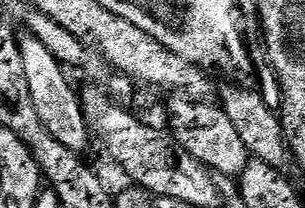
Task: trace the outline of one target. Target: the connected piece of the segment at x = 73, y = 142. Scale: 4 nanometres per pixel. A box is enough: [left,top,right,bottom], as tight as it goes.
[18,35,92,154]

